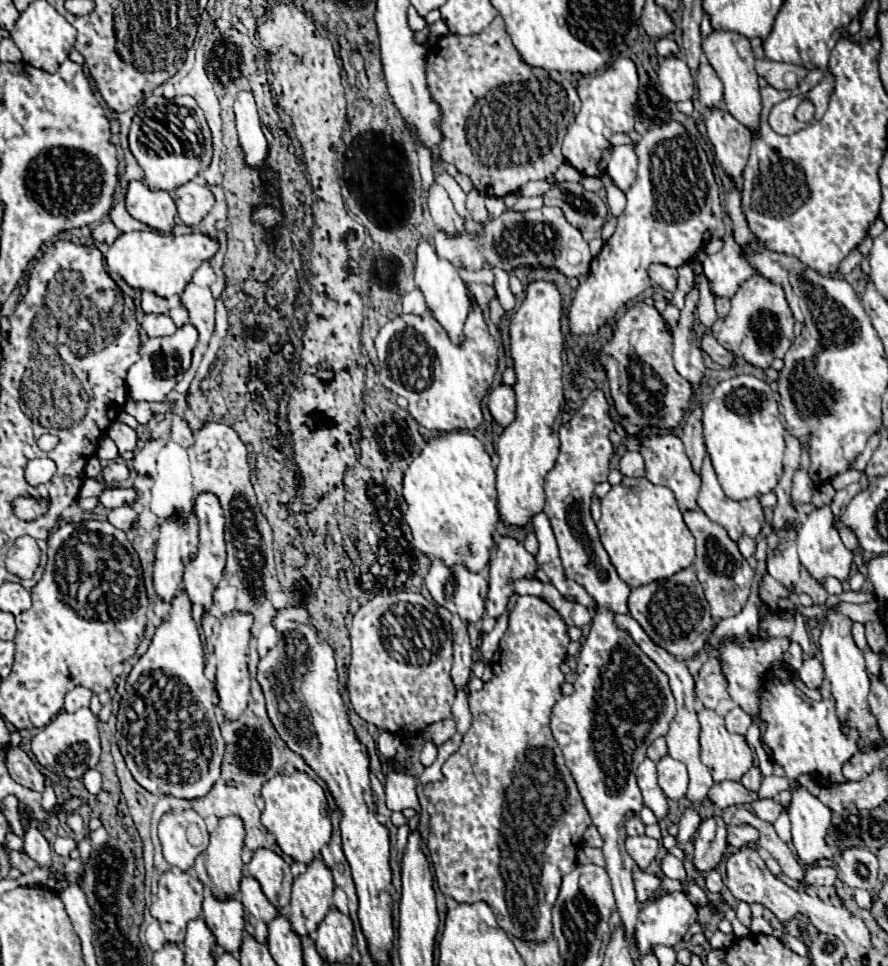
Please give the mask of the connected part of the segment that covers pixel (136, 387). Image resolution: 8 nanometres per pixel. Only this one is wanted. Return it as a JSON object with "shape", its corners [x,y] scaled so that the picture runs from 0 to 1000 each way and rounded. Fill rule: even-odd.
{"shape":[[[216,336],[203,339],[191,349],[167,351],[158,361],[158,367],[160,367],[158,374],[144,382],[144,390],[142,390],[144,411],[151,415],[167,415],[167,417],[185,415],[187,409],[198,401],[198,396],[212,384],[214,372],[216,372],[216,361],[218,361],[221,353],[223,353],[223,343]]]}

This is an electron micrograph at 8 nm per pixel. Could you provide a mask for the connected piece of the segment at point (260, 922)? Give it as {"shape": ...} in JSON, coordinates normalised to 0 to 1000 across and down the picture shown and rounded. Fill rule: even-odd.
{"shape":[[[279,906],[273,908],[270,914],[270,933],[275,937],[275,953],[277,964],[293,976],[300,976],[302,955],[313,949],[313,941],[300,931],[293,920],[293,914]]]}

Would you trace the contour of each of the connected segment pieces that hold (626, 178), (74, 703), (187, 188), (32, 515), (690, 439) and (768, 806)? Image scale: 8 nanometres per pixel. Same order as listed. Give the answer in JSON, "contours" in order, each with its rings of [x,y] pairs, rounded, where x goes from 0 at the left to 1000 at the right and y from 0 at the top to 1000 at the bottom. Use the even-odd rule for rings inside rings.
{"contours":[[[[698,150],[698,152],[691,152],[689,156],[689,163],[685,167],[685,175],[682,179],[687,181],[689,189],[705,200],[705,196],[709,196],[709,192],[714,192],[716,187],[716,158],[714,158],[714,152],[709,150]]],[[[83,711],[81,715],[74,717],[74,726],[72,726],[72,734],[74,736],[88,736],[90,732],[99,732],[104,724],[104,715],[97,711]]],[[[214,187],[214,189],[207,189],[205,194],[200,194],[194,200],[194,204],[198,208],[203,227],[212,235],[223,235],[225,229],[241,214],[241,202],[236,200],[236,196],[230,192],[223,192],[221,187]]],[[[18,514],[14,519],[14,527],[20,537],[25,539],[38,539],[45,533],[54,531],[54,517],[43,517],[43,514]]],[[[782,423],[770,440],[770,452],[768,459],[773,463],[773,471],[782,483],[784,490],[788,490],[791,483],[791,475],[795,471],[795,461],[793,461],[793,452],[791,452],[791,423]]],[[[847,831],[847,835],[849,835],[849,842],[858,850],[865,850],[865,852],[872,852],[881,840],[881,835],[876,831]]]]}

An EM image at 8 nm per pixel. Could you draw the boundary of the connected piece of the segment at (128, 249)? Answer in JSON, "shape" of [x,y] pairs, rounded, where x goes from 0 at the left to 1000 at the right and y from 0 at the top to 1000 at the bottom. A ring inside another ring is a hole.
{"shape":[[[149,239],[137,241],[122,258],[119,272],[126,283],[137,287],[149,299],[164,299],[185,310],[203,305],[214,293],[218,281],[245,260],[245,252],[227,241],[216,243],[194,243],[176,239]]]}

